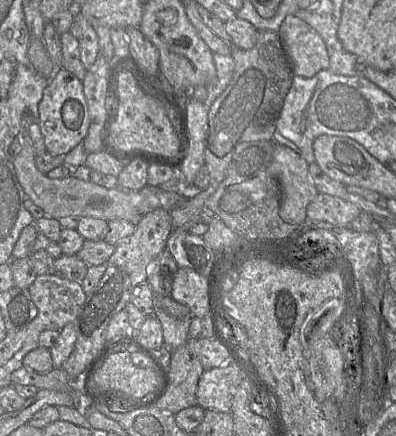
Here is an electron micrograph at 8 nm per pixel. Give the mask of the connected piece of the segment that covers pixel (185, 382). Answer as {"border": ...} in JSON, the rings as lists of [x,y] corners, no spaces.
{"border":[[[190,339],[175,350],[171,351],[170,367],[168,370],[168,387],[164,396],[156,403],[156,407],[163,411],[169,411],[176,414],[180,410],[196,405],[196,390],[200,376],[204,369],[193,349],[194,341],[198,339]]]}

